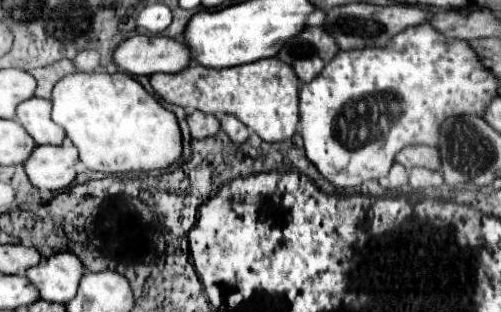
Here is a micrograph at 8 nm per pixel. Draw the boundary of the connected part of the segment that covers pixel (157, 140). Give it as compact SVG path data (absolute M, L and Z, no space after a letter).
M75 72L63 76L51 94L51 118L77 148L79 160L103 174L149 172L171 166L181 154L181 132L175 114L165 110L129 74Z

